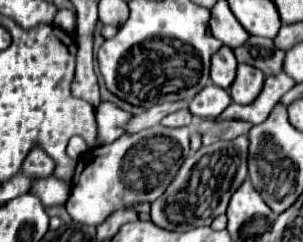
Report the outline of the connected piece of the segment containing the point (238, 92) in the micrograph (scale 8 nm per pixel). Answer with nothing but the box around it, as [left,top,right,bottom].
[229,63,265,105]

